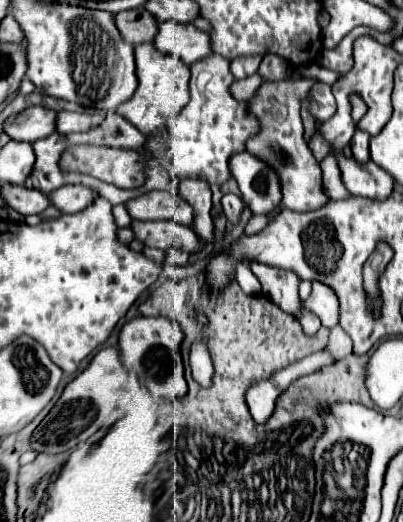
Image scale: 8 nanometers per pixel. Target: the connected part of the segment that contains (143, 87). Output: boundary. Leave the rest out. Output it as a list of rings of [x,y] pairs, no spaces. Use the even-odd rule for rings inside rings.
[[[152,43],[136,45],[134,53],[136,53],[138,89],[132,95],[132,99],[120,105],[118,113],[122,113],[122,117],[126,117],[144,135],[152,135],[154,131],[164,129],[166,121],[170,117],[176,117],[190,101],[190,91],[188,91],[190,69],[182,61],[178,61],[178,57],[158,53],[158,49],[154,49]]]

